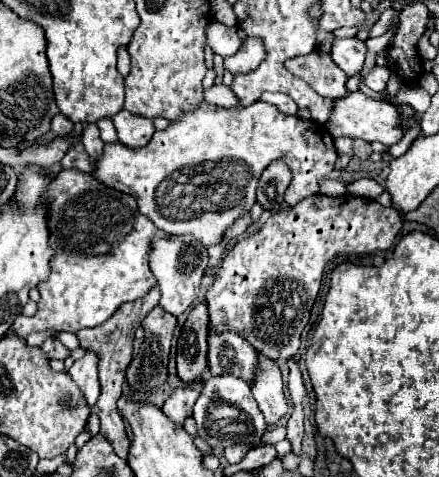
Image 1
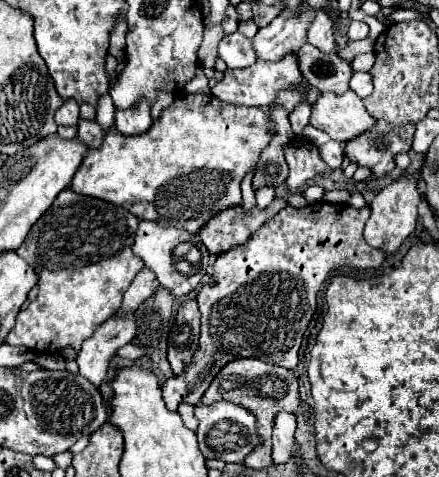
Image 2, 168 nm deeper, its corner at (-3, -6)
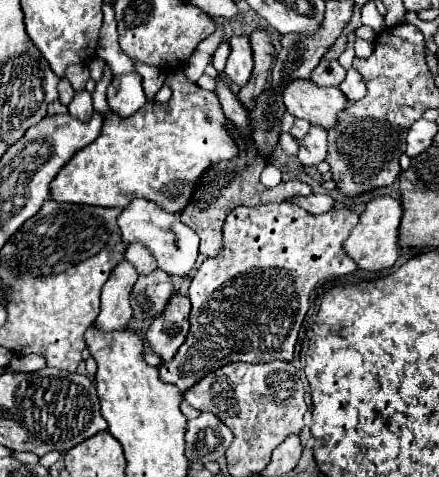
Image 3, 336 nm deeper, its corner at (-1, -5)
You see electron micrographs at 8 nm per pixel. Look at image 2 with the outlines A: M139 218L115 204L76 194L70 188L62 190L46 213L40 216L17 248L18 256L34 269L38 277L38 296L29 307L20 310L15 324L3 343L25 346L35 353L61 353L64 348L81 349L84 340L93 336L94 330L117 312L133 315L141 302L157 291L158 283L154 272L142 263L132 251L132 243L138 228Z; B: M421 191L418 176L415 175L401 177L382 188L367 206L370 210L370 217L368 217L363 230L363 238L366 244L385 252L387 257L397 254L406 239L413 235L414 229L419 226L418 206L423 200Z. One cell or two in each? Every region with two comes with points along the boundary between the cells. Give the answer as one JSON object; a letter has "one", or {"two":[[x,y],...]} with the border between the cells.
{"A":{"two":[[143,265],[123,292],[118,308],[119,311]]},"B":"one"}

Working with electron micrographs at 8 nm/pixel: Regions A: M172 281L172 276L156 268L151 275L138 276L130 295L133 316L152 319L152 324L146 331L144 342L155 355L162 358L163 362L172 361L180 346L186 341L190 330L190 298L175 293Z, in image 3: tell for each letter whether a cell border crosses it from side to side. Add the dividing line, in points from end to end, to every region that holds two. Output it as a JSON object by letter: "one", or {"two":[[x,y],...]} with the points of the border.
{"A":{"two":[[175,294],[167,301],[162,313],[152,320]]}}

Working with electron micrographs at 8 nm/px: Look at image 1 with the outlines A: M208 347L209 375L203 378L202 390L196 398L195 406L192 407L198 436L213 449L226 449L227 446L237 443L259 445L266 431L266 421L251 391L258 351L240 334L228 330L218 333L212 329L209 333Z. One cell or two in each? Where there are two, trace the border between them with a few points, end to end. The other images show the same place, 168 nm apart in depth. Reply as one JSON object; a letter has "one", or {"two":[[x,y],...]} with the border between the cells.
{"A":{"two":[[209,375],[232,373],[250,383]]}}

